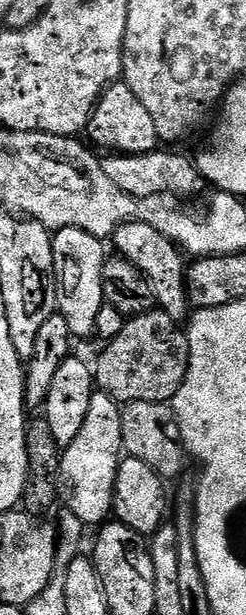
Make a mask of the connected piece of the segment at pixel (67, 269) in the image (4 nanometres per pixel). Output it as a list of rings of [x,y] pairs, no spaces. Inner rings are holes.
[[[61,228],[54,231],[53,264],[55,265],[55,291],[59,294],[57,313],[65,316],[69,332],[76,339],[92,337],[96,333],[98,313],[105,305],[103,297],[104,243],[97,236],[89,236],[81,228]]]

